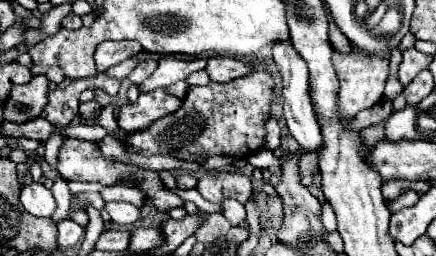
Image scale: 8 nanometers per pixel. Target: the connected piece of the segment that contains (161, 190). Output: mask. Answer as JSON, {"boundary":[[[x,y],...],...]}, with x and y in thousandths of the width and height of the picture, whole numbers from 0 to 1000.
{"boundary":[[[149,543],[144,582],[135,598],[135,645],[131,645],[140,691],[149,707],[195,707],[195,715],[232,715],[232,723],[291,723],[310,730],[314,746],[328,754],[337,793],[346,793],[346,816],[383,832],[397,809],[420,809],[424,785],[388,738],[356,668],[314,652],[305,637],[278,637],[264,621],[245,621],[232,605],[232,582],[218,551],[190,551],[190,543]]]}

